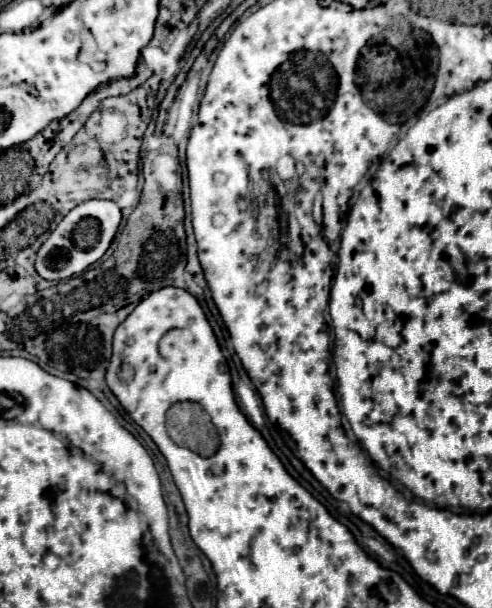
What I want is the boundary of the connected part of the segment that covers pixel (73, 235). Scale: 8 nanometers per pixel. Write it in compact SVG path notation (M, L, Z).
M93 198L75 206L51 232L49 240L39 248L35 268L45 280L67 280L79 276L87 266L97 262L109 248L117 228L121 224L121 208L113 200Z

